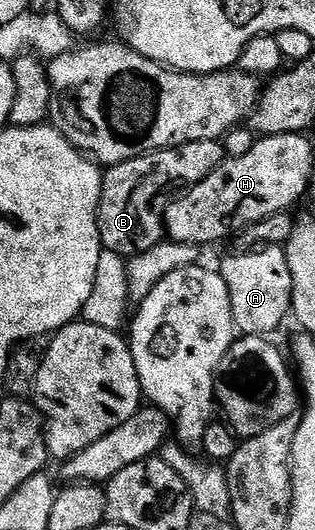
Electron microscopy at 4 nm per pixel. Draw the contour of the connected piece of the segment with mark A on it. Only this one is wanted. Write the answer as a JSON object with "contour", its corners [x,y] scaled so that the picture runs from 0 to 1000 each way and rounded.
{"contour":[[[838,466],[816,474],[740,477],[698,502],[711,538],[724,538],[724,560],[737,560],[743,615],[768,632],[867,634],[867,625],[924,592],[927,515],[914,509],[914,489],[895,466]]]}

